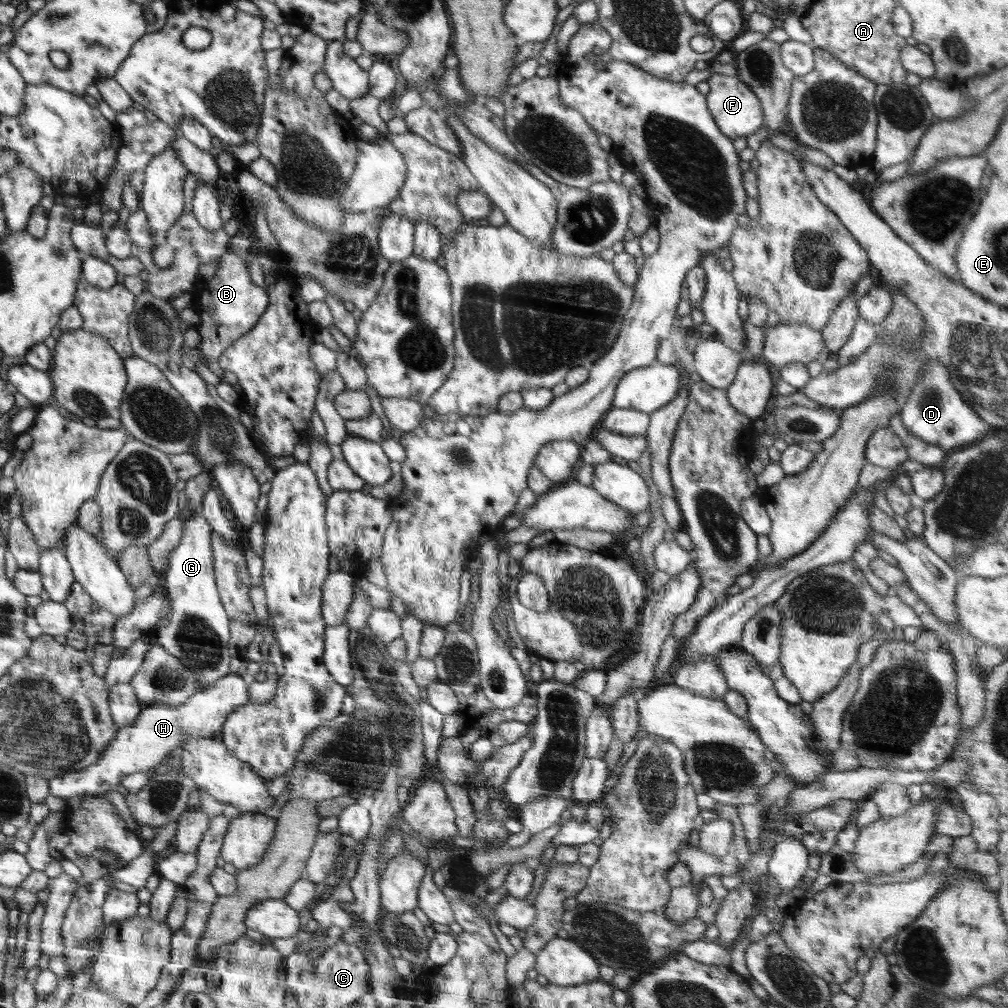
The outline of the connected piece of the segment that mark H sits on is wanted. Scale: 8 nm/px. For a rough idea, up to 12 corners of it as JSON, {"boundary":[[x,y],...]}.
{"boundary":[[231,672],[182,706],[151,704],[50,794],[102,795],[250,702]]}

